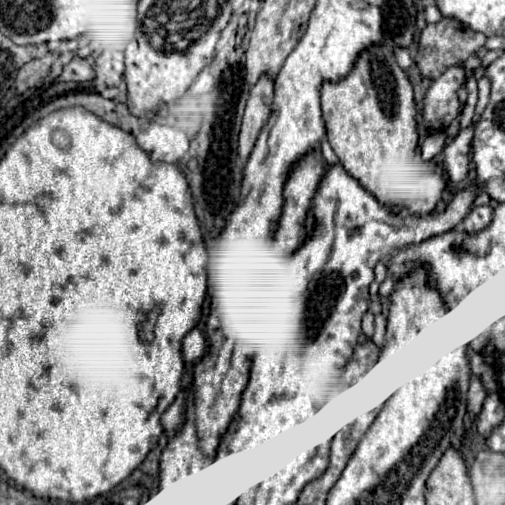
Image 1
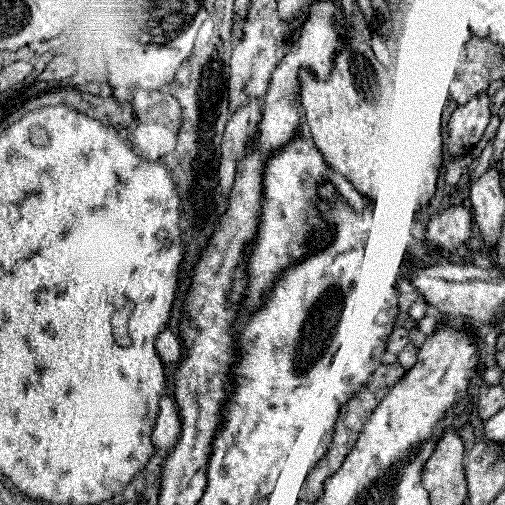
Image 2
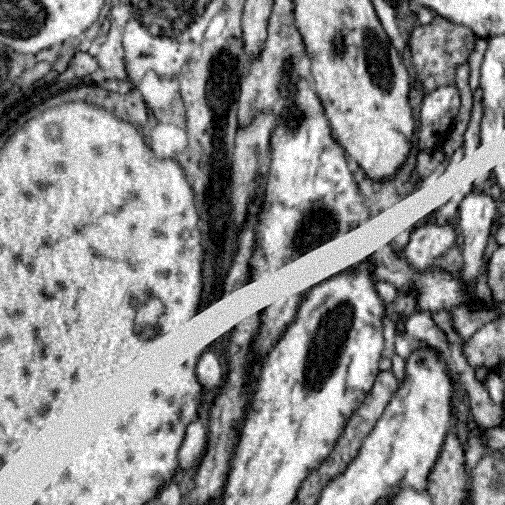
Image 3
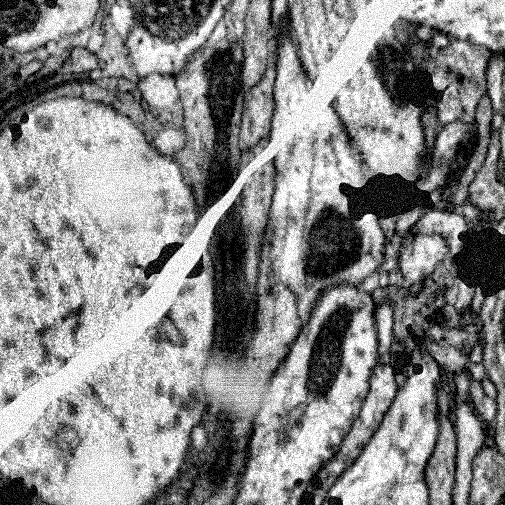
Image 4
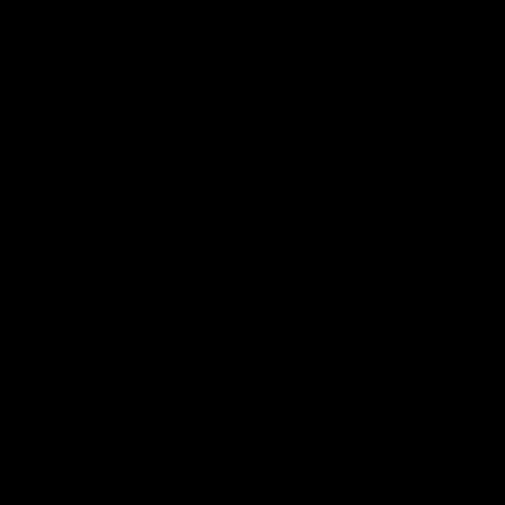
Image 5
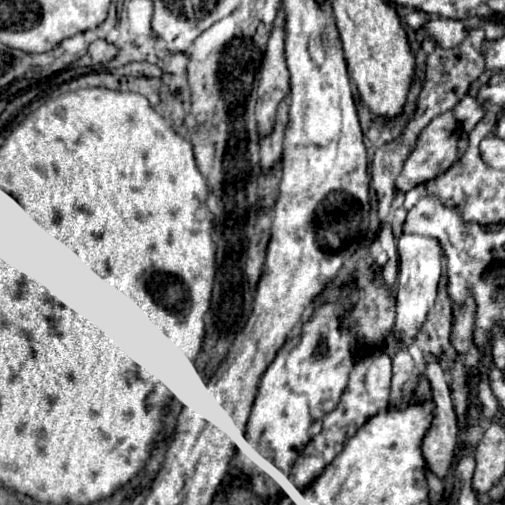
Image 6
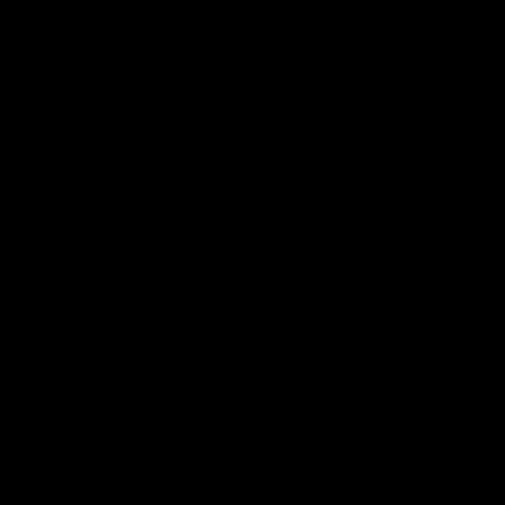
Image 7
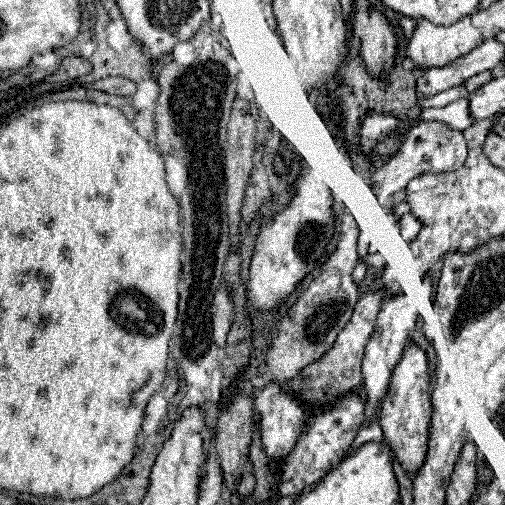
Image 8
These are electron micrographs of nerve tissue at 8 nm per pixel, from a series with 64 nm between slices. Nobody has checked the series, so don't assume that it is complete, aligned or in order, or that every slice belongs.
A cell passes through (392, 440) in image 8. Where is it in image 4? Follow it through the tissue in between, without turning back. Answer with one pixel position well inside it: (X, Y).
(440, 474)

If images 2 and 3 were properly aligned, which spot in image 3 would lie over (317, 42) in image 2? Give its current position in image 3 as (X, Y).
(339, 43)

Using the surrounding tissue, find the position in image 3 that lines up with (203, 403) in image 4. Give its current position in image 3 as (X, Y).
(197, 399)

